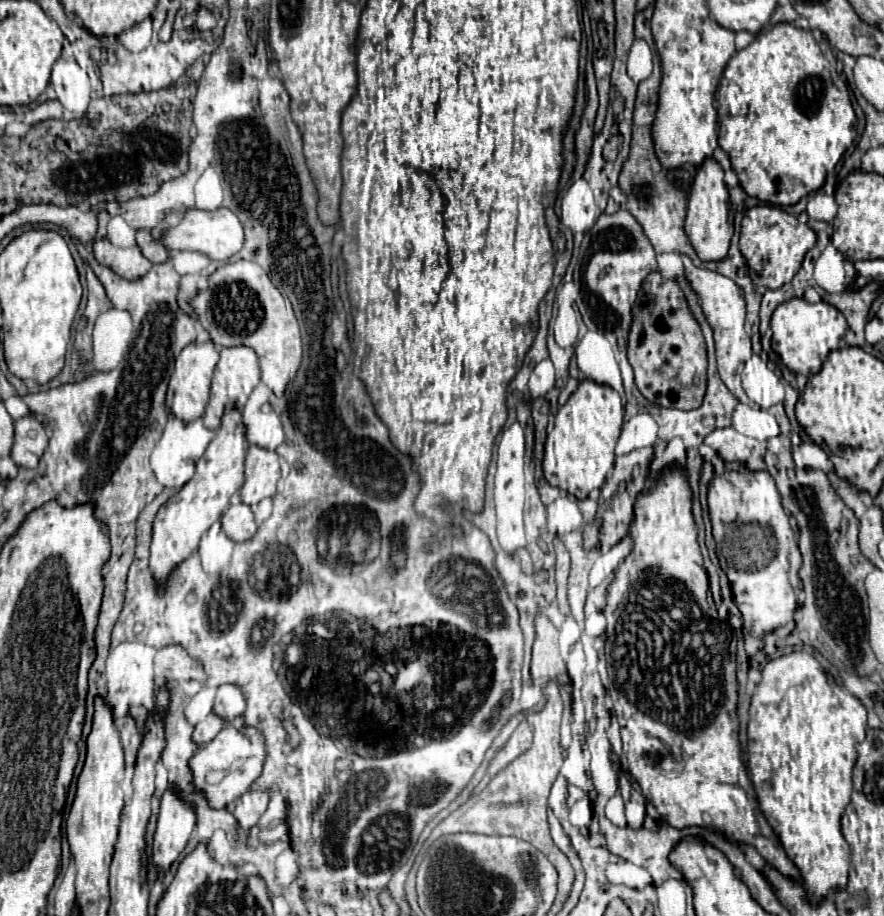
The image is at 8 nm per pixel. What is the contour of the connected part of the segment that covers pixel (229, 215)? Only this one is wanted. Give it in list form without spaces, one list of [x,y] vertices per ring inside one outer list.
[[[220,208],[214,212],[206,212],[206,210],[188,210],[184,220],[168,230],[164,234],[164,246],[166,248],[174,248],[174,250],[196,250],[206,254],[212,260],[228,260],[234,254],[238,254],[244,246],[244,226],[238,220],[238,216],[234,216],[232,210],[228,208]]]

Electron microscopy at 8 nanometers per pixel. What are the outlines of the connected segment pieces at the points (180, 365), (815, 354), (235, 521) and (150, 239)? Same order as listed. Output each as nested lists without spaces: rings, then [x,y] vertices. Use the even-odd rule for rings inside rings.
[[[206,340],[202,344],[196,344],[196,342],[188,344],[176,358],[176,368],[174,368],[170,384],[168,384],[166,406],[180,420],[192,422],[204,414],[206,402],[208,402],[208,392],[210,392],[210,380],[212,380],[212,372],[216,368],[216,364],[218,364],[218,356],[220,356],[218,346],[212,340]]]
[[[790,298],[788,302],[780,304],[774,314],[772,314],[772,324],[770,324],[774,336],[772,336],[772,348],[780,354],[782,362],[796,374],[804,374],[804,376],[812,376],[820,370],[824,358],[836,350],[840,346],[840,338],[846,334],[846,318],[842,316],[840,310],[836,310],[832,304],[828,302],[818,302],[818,304],[810,304],[804,298]]]
[[[236,504],[230,506],[224,516],[222,516],[222,530],[234,540],[234,542],[244,542],[250,540],[256,530],[258,524],[254,520],[254,512],[250,506],[246,504]]]
[[[138,230],[138,232],[136,232],[136,242],[138,242],[140,252],[142,252],[148,260],[154,260],[154,262],[164,262],[164,260],[166,260],[168,250],[152,236],[150,230]]]

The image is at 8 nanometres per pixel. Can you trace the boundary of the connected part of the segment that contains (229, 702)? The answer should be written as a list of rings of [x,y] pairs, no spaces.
[[[222,684],[218,686],[216,692],[216,702],[214,702],[214,712],[226,720],[244,714],[246,708],[246,698],[242,696],[242,690],[236,684]]]

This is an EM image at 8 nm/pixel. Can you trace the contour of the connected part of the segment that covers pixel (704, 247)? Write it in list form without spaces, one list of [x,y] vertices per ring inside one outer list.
[[[706,158],[704,164],[698,168],[694,184],[690,188],[690,196],[688,196],[688,214],[686,214],[686,234],[696,250],[696,254],[700,256],[700,260],[704,262],[718,262],[728,254],[730,248],[730,240],[734,234],[734,226],[728,220],[728,186],[724,184],[724,172],[718,166],[718,162],[714,158]]]

